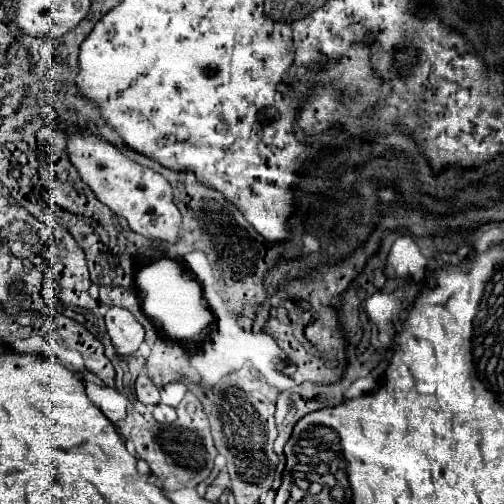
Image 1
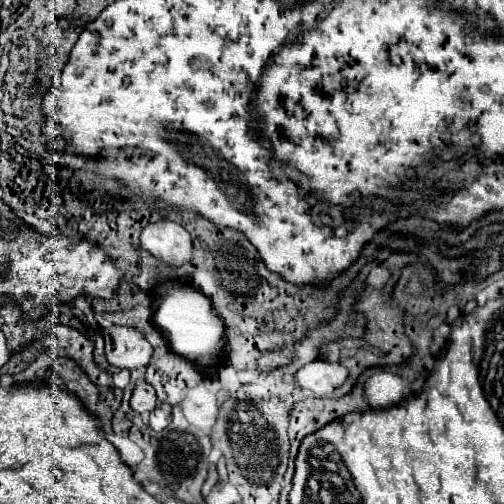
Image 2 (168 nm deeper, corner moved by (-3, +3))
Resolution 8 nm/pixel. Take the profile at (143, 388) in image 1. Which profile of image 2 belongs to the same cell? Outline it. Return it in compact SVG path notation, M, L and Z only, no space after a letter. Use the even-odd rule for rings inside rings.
M149 383L137 385L131 397L131 409L137 413L151 413L155 407L157 407L155 389Z

